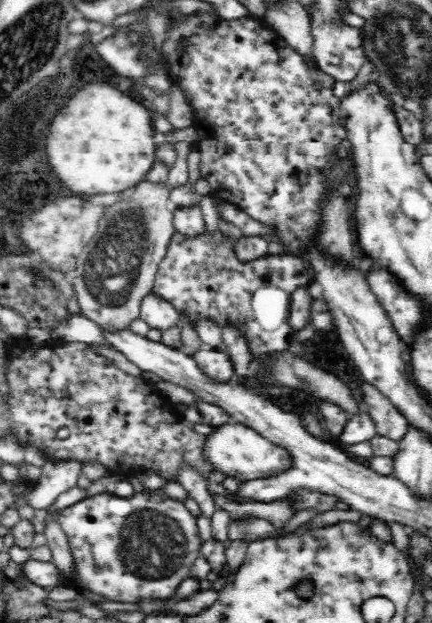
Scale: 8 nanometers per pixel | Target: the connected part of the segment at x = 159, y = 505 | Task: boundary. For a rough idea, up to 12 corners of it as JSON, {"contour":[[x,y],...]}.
{"contour":[[184,503],[59,511],[79,588],[167,600],[203,541]]}

